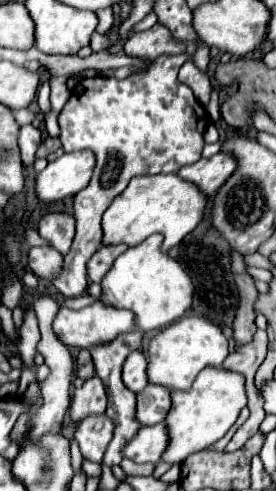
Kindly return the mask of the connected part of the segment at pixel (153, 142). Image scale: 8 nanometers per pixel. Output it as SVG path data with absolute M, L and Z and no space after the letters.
M161 55L153 61L147 73L117 81L115 77L81 79L73 95L59 115L61 143L65 151L91 147L97 155L97 165L89 187L79 191L73 201L73 215L77 219L77 233L71 251L65 255L65 269L53 285L65 297L79 297L87 293L87 259L103 247L101 217L107 205L137 175L177 173L183 165L201 159L205 145L203 133L209 125L205 107L193 95L193 89L177 79L183 63L193 61L193 55Z

